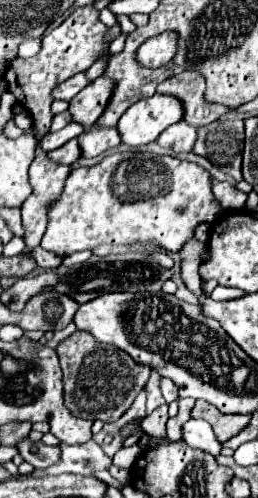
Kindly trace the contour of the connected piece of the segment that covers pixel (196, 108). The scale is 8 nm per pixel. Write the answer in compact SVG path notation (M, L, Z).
M182 71L158 85L158 93L174 95L184 105L184 119L192 127L204 127L218 121L224 113L232 111L218 103L204 101L206 81L198 71Z

